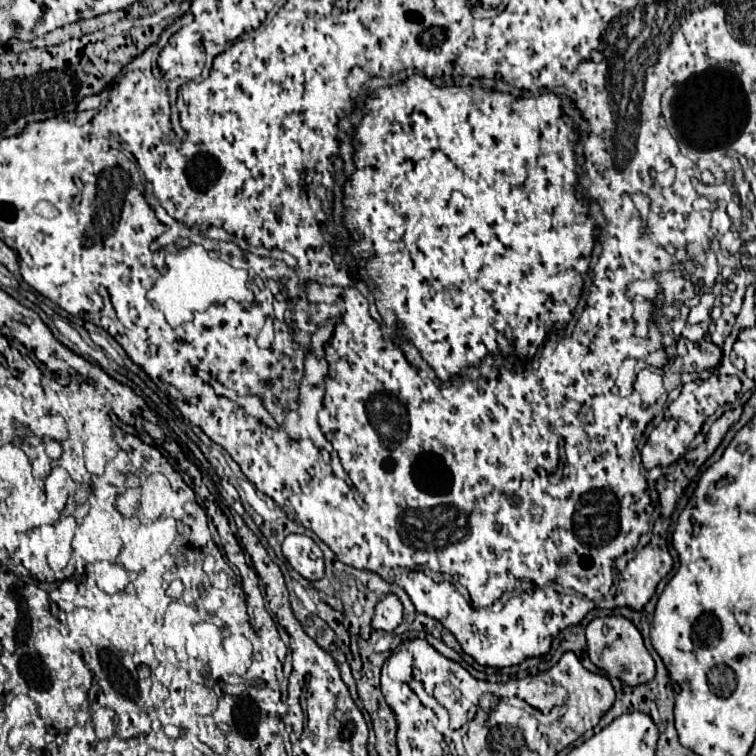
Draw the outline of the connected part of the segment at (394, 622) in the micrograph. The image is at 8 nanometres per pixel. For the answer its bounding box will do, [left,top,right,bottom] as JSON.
[372,594,402,630]

